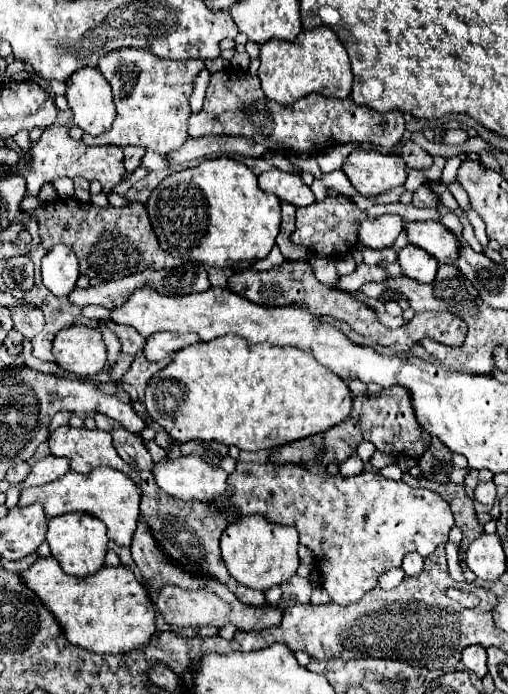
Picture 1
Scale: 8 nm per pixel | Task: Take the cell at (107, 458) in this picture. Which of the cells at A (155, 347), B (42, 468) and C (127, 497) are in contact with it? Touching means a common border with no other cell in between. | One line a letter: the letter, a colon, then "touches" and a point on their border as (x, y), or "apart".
A: apart
B: touches (62, 457)
C: touches (109, 467)

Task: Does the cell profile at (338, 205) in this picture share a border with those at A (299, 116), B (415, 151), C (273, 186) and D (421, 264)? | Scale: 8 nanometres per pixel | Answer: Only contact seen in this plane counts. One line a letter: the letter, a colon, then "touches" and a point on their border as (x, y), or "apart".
A: apart
B: apart
C: touches (306, 206)
D: apart

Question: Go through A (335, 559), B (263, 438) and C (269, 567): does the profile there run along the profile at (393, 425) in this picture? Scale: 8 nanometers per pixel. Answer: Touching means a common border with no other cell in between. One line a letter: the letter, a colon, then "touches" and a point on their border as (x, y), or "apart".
A: touches (293, 463)
B: touches (319, 432)
C: apart

